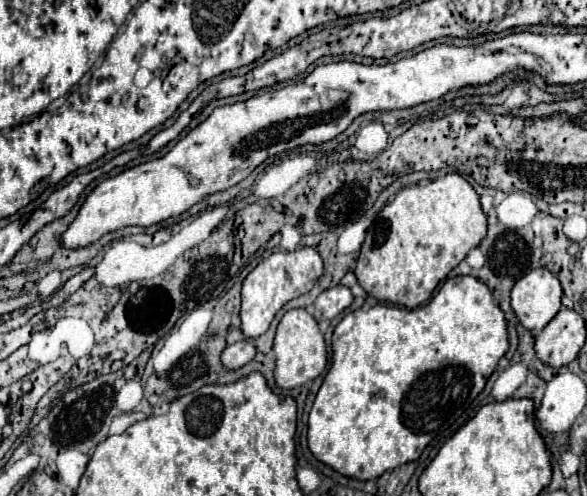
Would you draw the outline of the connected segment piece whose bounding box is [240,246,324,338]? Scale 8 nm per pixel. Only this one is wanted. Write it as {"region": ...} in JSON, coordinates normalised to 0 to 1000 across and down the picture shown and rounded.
{"region":[[[508,500],[501,508],[467,508],[457,520],[450,520],[416,565],[412,573],[412,669],[419,681],[440,681],[446,677],[460,649],[467,645],[470,629],[494,605],[521,593],[532,585],[532,577],[542,569],[542,560],[552,548],[552,528],[545,512],[528,500]]]}

